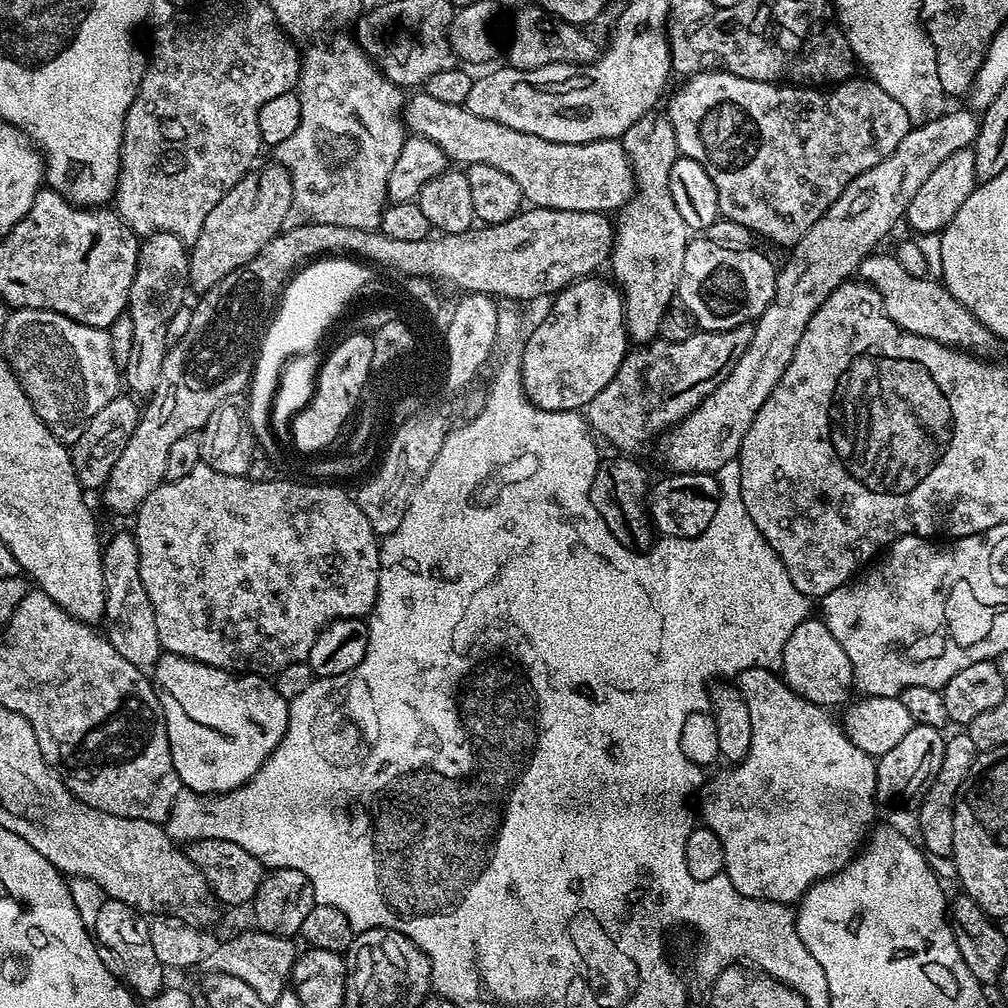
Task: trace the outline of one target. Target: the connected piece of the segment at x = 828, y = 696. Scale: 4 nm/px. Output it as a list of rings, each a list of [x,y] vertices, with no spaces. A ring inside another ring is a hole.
[[[809,618],[794,626],[794,634],[790,634],[784,647],[783,668],[782,676],[788,687],[811,704],[840,704],[854,688],[850,658],[846,658],[846,650],[842,650],[820,618]]]

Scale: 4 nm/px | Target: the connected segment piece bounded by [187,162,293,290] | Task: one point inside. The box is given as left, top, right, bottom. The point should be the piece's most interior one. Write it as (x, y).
(253, 212)

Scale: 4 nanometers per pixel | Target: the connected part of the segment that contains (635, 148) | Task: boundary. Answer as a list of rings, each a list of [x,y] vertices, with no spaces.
[[[660,110],[645,113],[624,131],[622,143],[628,156],[628,164],[632,168],[634,191],[632,197],[618,209],[614,220],[610,269],[612,268],[613,274],[616,275],[615,283],[624,297],[624,325],[628,328],[629,341],[644,346],[659,337],[662,314],[666,314],[668,307],[674,303],[680,286],[682,262],[686,258],[690,229],[686,222],[682,222],[682,214],[678,214],[674,198],[670,198],[670,166],[674,166],[678,153],[674,126],[668,121],[667,115]]]

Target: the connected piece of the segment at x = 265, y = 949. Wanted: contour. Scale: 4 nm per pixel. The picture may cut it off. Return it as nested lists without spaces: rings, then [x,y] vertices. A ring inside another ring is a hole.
[[[259,930],[240,932],[229,940],[224,940],[216,949],[209,951],[206,956],[207,967],[214,972],[232,974],[234,978],[242,978],[246,986],[251,986],[258,998],[270,1006],[275,1006],[278,998],[289,987],[292,967],[298,955],[298,948],[286,936],[266,934]]]

